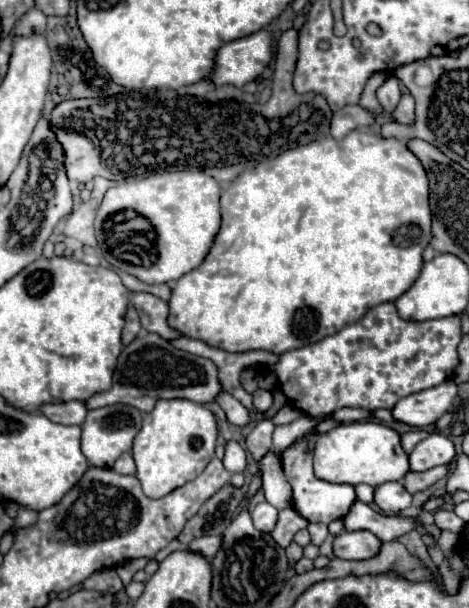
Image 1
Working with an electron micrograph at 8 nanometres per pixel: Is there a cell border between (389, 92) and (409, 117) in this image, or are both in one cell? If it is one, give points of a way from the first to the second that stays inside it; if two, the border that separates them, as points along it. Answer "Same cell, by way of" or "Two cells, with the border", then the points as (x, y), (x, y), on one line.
Two cells, with the border (391, 119), (393, 112), (397, 109), (397, 106), (399, 105), (403, 92)

